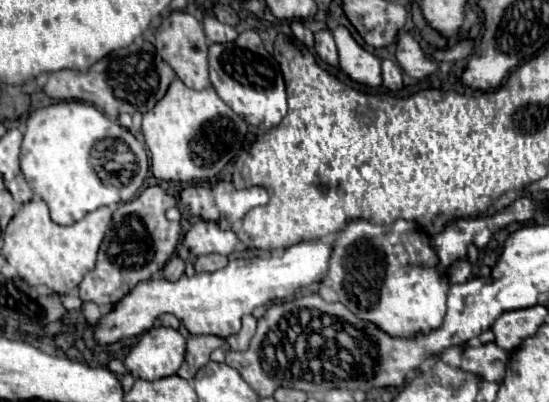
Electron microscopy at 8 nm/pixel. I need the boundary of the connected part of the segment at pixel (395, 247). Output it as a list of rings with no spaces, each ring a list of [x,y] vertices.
[[[350,220],[334,240],[330,270],[318,294],[326,302],[340,302],[358,318],[380,326],[392,338],[414,338],[442,326],[446,314],[448,278],[436,270],[438,258],[418,224],[396,220],[390,226]]]

